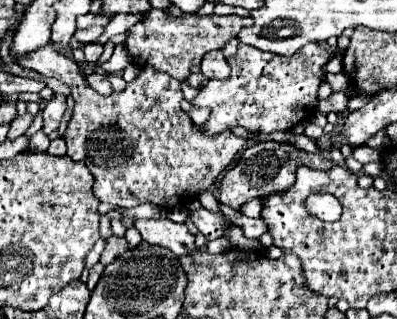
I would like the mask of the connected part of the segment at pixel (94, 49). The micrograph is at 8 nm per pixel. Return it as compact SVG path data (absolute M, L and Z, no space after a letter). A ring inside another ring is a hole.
M90 42L90 44L86 44L86 46L84 46L86 62L90 62L90 64L96 64L96 62L98 62L98 58L100 58L100 54L102 54L102 50L104 50L104 46L102 46L102 44L96 44L96 42Z

